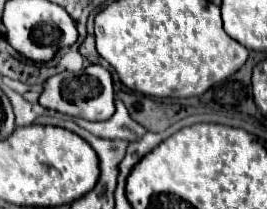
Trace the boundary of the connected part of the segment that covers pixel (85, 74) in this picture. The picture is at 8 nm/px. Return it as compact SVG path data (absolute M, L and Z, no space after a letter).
M92 64L78 74L74 72L60 72L50 76L44 82L44 90L38 98L38 104L68 116L78 116L84 120L108 120L114 114L114 90L112 90L112 76L106 68Z

